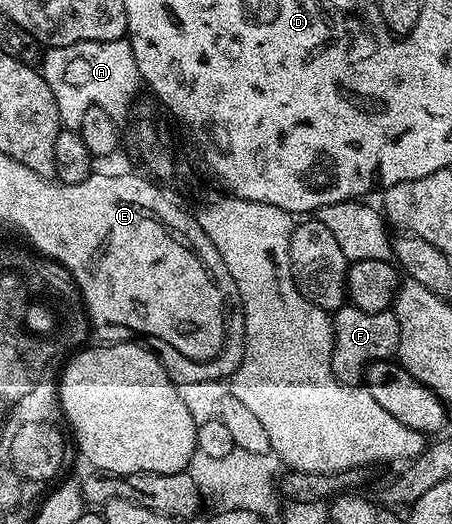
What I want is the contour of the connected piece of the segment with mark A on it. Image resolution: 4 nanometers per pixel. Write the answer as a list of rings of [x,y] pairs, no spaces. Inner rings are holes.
[[[114,40],[113,42],[73,42],[73,46],[57,46],[44,51],[41,71],[49,90],[53,90],[53,98],[57,102],[57,114],[60,125],[67,130],[77,130],[81,124],[79,116],[84,116],[89,106],[101,106],[105,114],[109,114],[116,122],[123,122],[135,95],[141,89],[141,77],[137,70],[137,58],[133,58],[133,46],[130,40]]]

